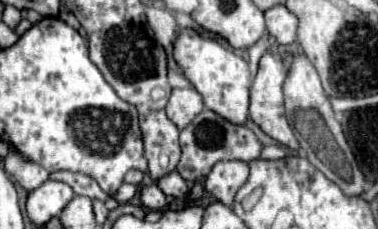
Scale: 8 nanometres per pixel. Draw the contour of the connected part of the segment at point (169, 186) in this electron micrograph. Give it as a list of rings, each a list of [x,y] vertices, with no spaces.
[[[171,171],[163,177],[159,177],[155,181],[155,185],[165,193],[165,195],[171,195],[171,197],[185,197],[187,195],[187,185],[183,181],[183,177],[177,173],[177,171]]]

